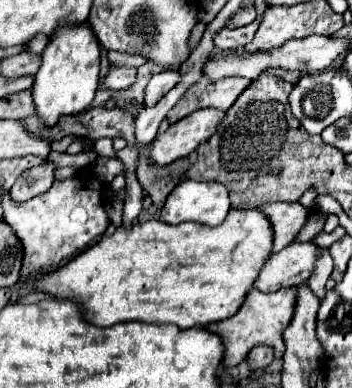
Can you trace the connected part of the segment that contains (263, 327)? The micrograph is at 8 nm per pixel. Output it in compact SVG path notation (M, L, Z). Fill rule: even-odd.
M282 288L282 290L272 292L272 294L264 294L264 292L252 290L244 298L244 304L240 306L240 312L236 312L236 316L230 316L228 320L222 320L222 322L206 326L206 330L218 334L220 340L222 340L222 346L224 346L222 366L232 368L232 366L240 364L248 356L248 352L254 346L258 346L258 344L272 346L274 348L274 356L282 358L284 356L282 332L292 320L294 304L296 304L296 288Z

